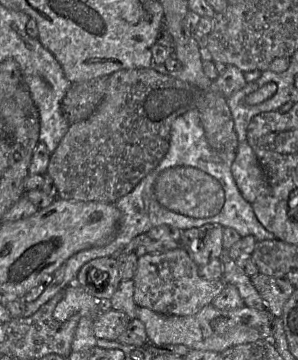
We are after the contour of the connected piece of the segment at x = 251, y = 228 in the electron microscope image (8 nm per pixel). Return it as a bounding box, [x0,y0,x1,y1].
[22,109,276,317]

